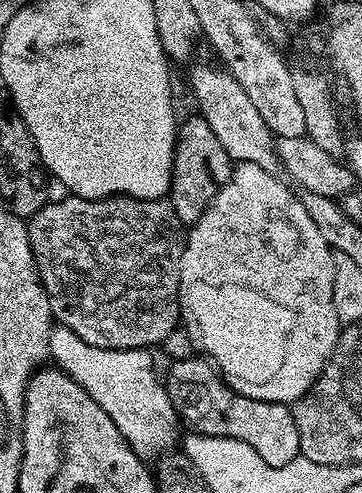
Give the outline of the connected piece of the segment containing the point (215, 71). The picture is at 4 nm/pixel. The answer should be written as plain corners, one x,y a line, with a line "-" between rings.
220,64
197,65
189,73
189,85
193,88
193,97
197,100
196,112
215,131
223,151
227,151
234,163
255,163
259,167
273,171
278,168
277,150
272,131
263,123
258,109
247,99
247,91
235,83
228,69

